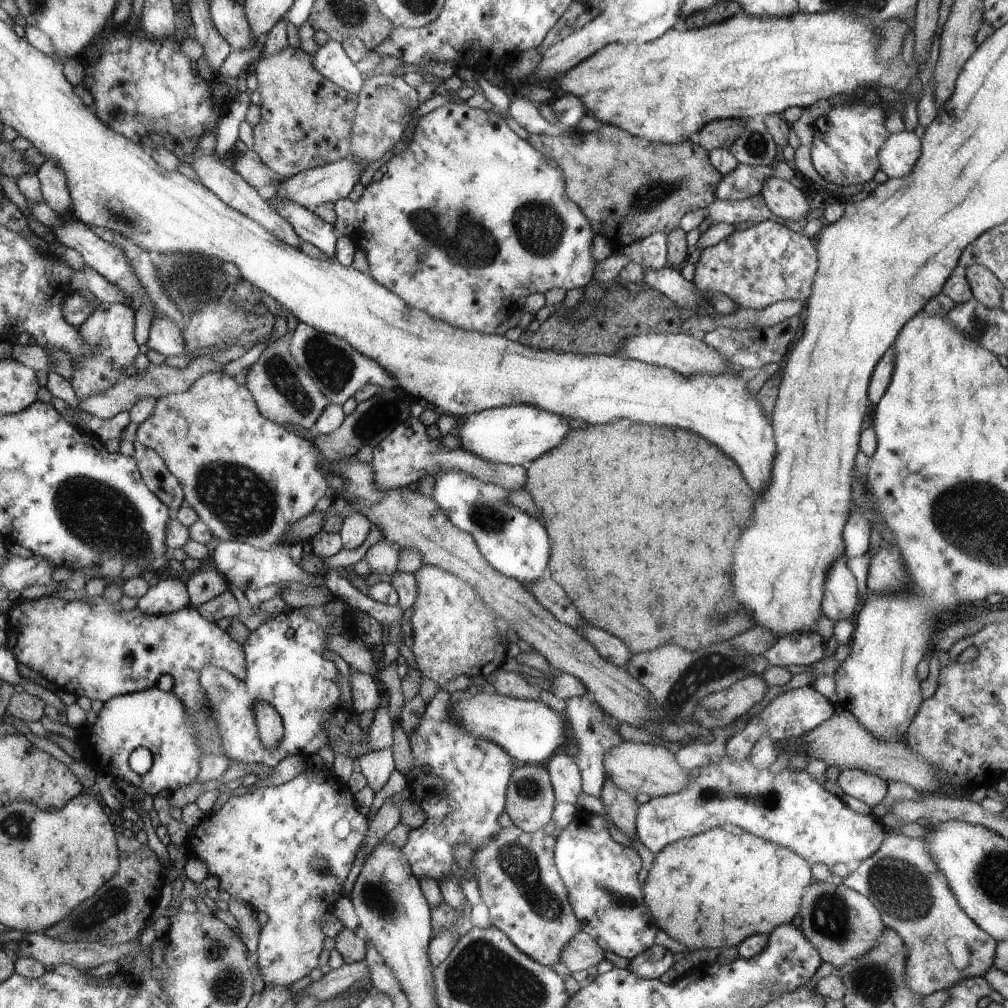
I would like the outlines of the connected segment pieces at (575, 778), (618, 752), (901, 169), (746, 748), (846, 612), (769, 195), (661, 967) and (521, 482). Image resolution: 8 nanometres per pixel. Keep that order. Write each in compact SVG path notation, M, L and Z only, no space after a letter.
M560 750L560 752L552 754L552 758L545 765L551 771L552 786L556 792L556 800L576 806L578 796L583 791L582 777L576 761Z
M622 739L622 742L604 755L604 770L608 778L622 788L624 792L636 797L638 794L648 794L650 798L678 794L688 786L690 770L680 766L676 754L662 745L634 743Z
M906 131L892 134L880 150L880 170L890 179L910 174L920 156L920 148L916 134Z
M811 686L799 687L776 696L769 704L756 716L752 716L742 732L728 738L725 744L726 755L730 756L736 762L746 760L752 752L752 747L764 734L768 734L772 740L794 738L802 736L814 730L819 724L826 722L834 716L834 706Z
M840 556L828 572L824 582L823 614L832 622L853 619L862 603L858 595L856 577L847 565L848 558Z
M767 178L760 193L773 216L778 216L784 220L802 224L805 220L804 216L810 210L806 194L802 192L802 189L798 194L798 188L792 186L787 179Z
M654 944L642 954L638 954L631 961L628 969L639 975L640 978L659 979L664 972L672 968L675 961L676 956L670 950Z
M414 416L406 418L380 444L373 447L372 468L378 490L384 492L384 490L407 487L409 484L417 483L422 476L428 474L436 476L438 472L448 472L448 470L466 472L474 478L498 484L512 492L524 488L527 479L525 466L494 464L462 449L444 450L440 446L440 440L428 438L426 428L427 426L424 426L419 418Z

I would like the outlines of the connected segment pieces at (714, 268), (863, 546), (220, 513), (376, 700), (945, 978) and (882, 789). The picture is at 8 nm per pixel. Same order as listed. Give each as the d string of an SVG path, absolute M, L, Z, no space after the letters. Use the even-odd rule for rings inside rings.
M774 218L737 227L718 244L701 250L693 282L700 296L724 294L740 309L764 310L771 304L788 300L805 302L813 293L812 280L818 276L816 248L807 235L788 230Z
M854 510L848 517L843 537L846 542L846 556L858 557L870 551L871 526L864 510Z
M223 371L204 374L188 390L182 393L170 393L168 396L159 398L156 401L156 406L154 406L153 414L142 421L142 424L139 424L133 440L134 442L140 442L142 446L146 446L150 450L154 450L164 460L166 468L178 480L178 484L182 486L184 491L183 506L193 508L199 519L208 526L210 532L222 542L246 543L266 552L270 552L271 549L285 549L282 544L286 542L284 538L288 538L288 532L292 530L292 526L296 526L296 522L306 518L308 512L314 511L316 502L326 494L326 490L328 490L326 486L329 486L329 484L326 484L326 478L322 476L322 470L320 470L320 450L313 442L296 435L292 431L288 431L280 423L264 418L264 415L260 414L259 407L256 406L255 397L251 391L245 385L238 385L234 377L231 378Z
M353 670L353 674L349 680L352 702L354 702L354 708L356 712L374 712L380 706L382 692L378 688L377 678L366 674L366 672L360 672L360 670Z
M903 833L887 835L879 849L861 861L854 872L843 878L844 886L867 896L882 912L884 924L896 931L907 948L906 983L916 994L929 995L941 990L950 990L964 978L984 978L994 966L996 941L984 932L960 908L959 900L952 894L947 878L940 872L928 850L928 842L922 838L910 838Z
M846 769L839 773L837 783L845 794L873 807L880 804L888 792L888 782L860 769Z

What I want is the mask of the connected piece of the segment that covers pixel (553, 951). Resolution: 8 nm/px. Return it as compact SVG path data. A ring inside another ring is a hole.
M516 825L504 827L486 848L480 848L472 854L472 862L467 870L479 881L480 897L489 909L491 924L504 931L524 954L548 968L554 968L560 962L564 946L568 946L568 942L582 929L568 898L567 886L564 886L554 864L555 845L554 834L546 834L543 829L527 833Z

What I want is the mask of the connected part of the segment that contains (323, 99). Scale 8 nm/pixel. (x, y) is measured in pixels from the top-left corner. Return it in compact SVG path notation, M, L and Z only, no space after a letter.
M288 44L280 54L260 56L257 62L261 118L253 128L253 150L258 158L284 178L347 158L359 95L324 78L313 64L313 55L302 48Z

